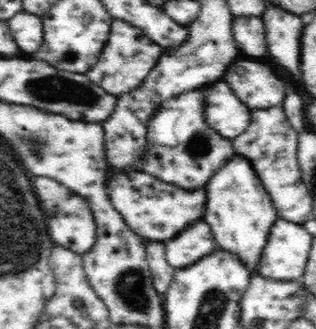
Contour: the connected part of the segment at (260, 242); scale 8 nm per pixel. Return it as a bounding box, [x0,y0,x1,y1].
[203,152,278,271]

